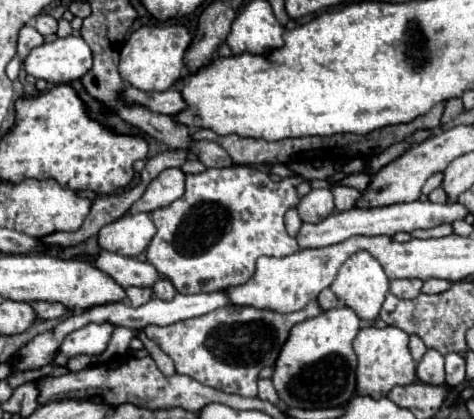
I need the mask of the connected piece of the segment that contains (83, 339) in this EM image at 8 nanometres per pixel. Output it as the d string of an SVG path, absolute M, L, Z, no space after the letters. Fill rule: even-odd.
M88 323L86 327L72 331L70 335L64 337L62 345L60 345L60 353L56 355L54 363L56 365L66 365L66 361L74 355L102 355L108 347L108 341L114 333L114 325L112 323Z

